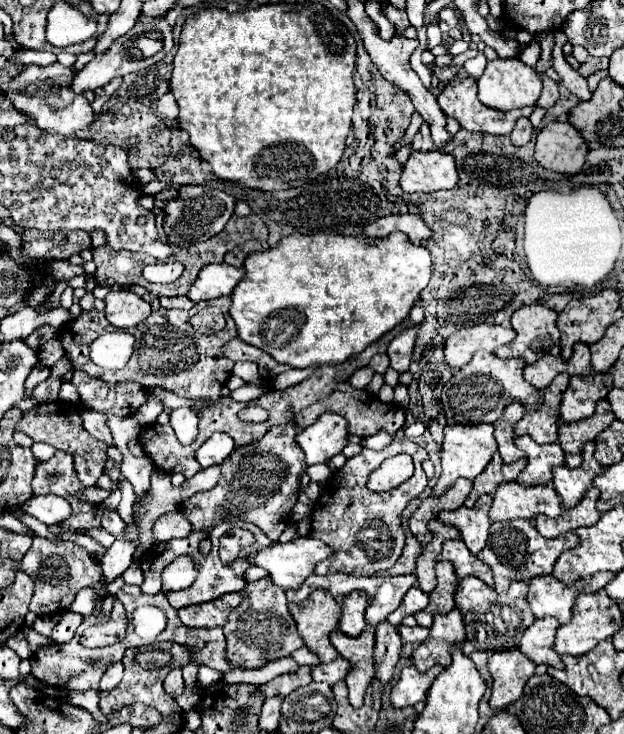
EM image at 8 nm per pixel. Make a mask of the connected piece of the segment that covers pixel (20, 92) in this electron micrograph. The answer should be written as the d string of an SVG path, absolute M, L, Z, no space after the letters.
M54 62L50 66L26 66L20 76L10 80L6 96L12 100L12 104L18 110L30 114L42 130L60 136L78 136L80 132L90 130L94 112L84 96L76 96L70 92L68 86L72 78L74 78L74 68L62 66L60 62Z

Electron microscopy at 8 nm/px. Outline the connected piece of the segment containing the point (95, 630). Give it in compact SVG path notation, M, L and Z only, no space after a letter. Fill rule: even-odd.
M114 602L110 618L106 622L90 626L82 634L80 642L88 648L100 648L100 646L110 646L110 644L120 642L124 634L126 634L126 612L120 602Z

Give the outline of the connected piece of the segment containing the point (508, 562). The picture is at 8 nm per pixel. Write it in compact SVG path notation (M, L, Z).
M512 520L512 522L494 522L490 526L490 536L484 546L484 550L478 554L478 558L488 564L494 572L494 588L496 592L506 592L510 582L522 580L528 582L536 576L552 574L552 568L558 560L558 556L566 550L572 550L580 544L580 538L574 532L562 534L554 540L546 540L536 532L534 524L528 520Z

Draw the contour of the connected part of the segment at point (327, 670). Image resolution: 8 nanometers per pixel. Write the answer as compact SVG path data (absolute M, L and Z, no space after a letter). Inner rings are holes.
M336 658L334 662L312 666L312 678L316 682L326 682L330 686L334 686L340 680L344 680L348 676L348 672L350 672L350 664L344 658Z

